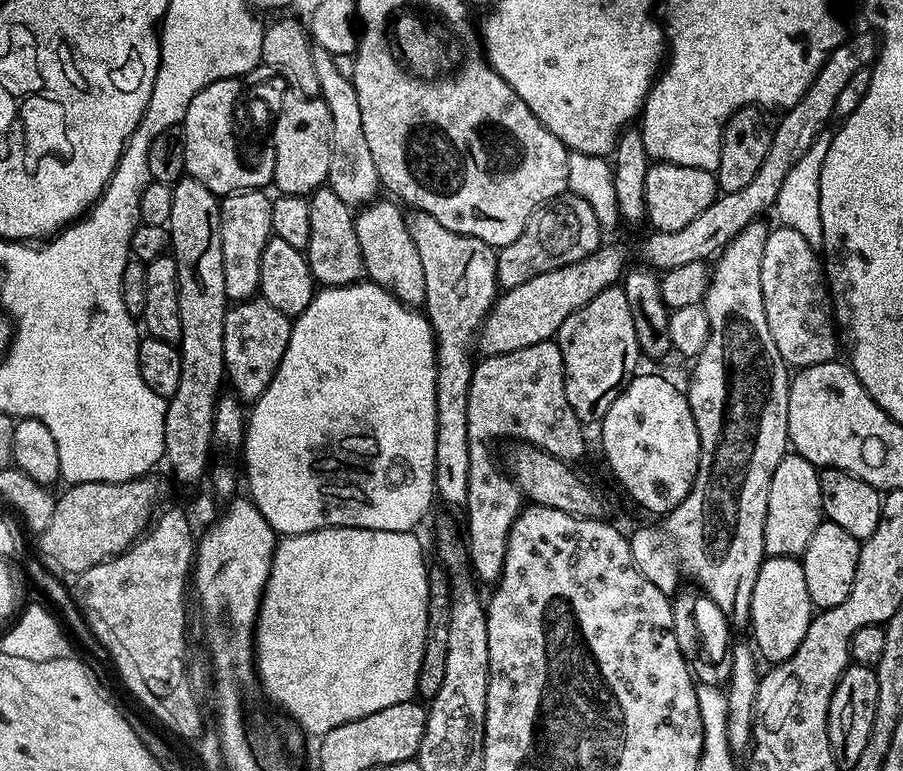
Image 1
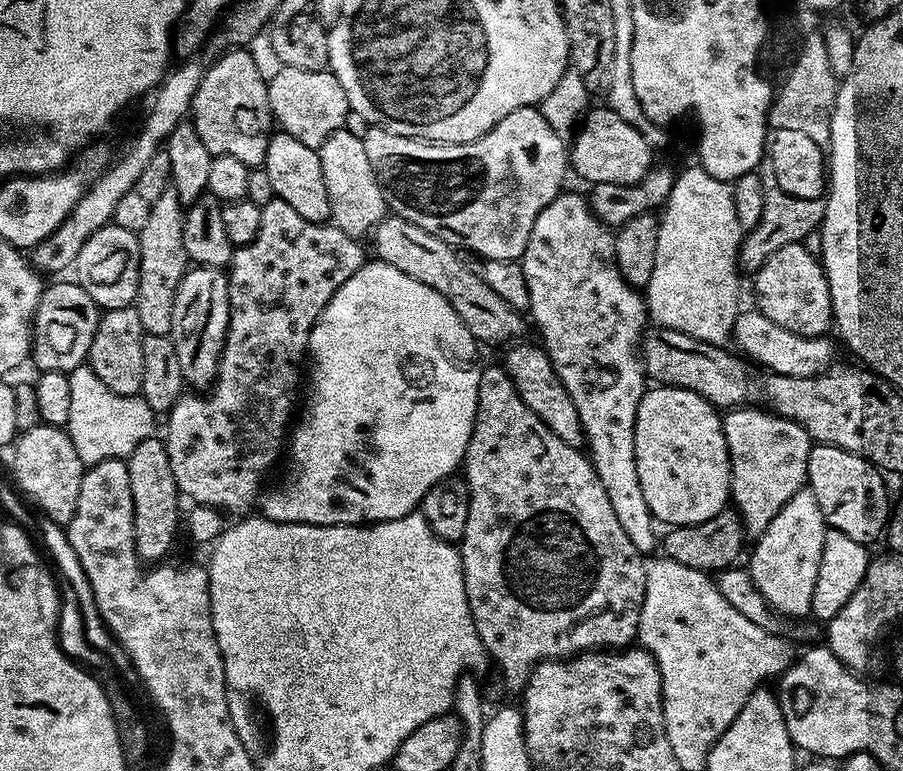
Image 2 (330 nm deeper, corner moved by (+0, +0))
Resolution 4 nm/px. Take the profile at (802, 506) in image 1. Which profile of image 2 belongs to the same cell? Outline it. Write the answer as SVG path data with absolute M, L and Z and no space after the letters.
M801 488L782 510L766 526L766 530L755 541L752 561L746 564L754 578L758 590L773 612L781 617L807 617L812 610L814 582L818 582L818 562L822 562L822 542L826 525L822 510L818 510L818 498L814 498L811 488Z

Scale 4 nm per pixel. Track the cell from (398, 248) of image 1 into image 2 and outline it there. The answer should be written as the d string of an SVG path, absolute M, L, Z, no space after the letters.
M340 128L330 134L326 142L322 142L318 151L322 162L322 178L326 178L326 194L330 194L331 223L341 228L347 236L364 238L375 232L385 216L389 215L390 209L374 166L370 166L364 141Z

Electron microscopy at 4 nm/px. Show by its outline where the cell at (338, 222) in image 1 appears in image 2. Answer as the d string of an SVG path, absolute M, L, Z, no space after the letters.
M276 130L268 137L266 158L262 166L266 174L270 174L275 199L286 202L286 206L302 214L306 222L327 224L331 221L330 194L326 194L326 178L322 178L322 162L317 149L298 142L298 138L290 138L290 134Z

